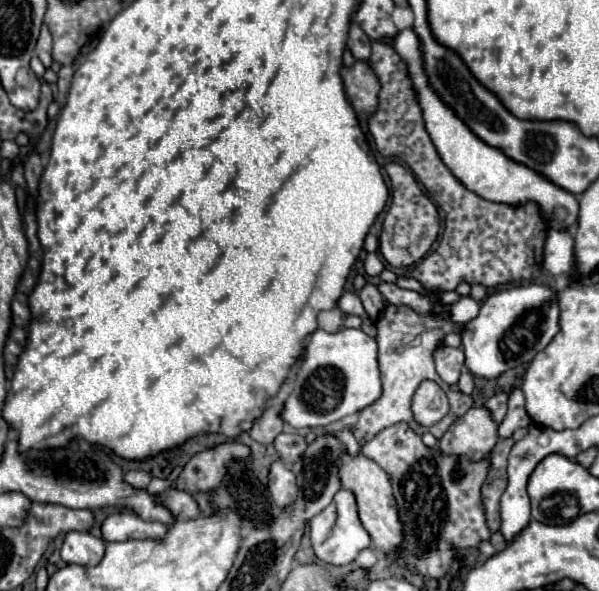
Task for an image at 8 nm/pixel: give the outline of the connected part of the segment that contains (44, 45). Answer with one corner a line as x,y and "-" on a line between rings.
42,25
42,31
40,31
40,37
38,37
34,51
36,51
38,59
42,61
42,65
46,69
50,69
50,65
52,65
52,55
50,55
52,53
52,37
50,37
50,31
46,25

